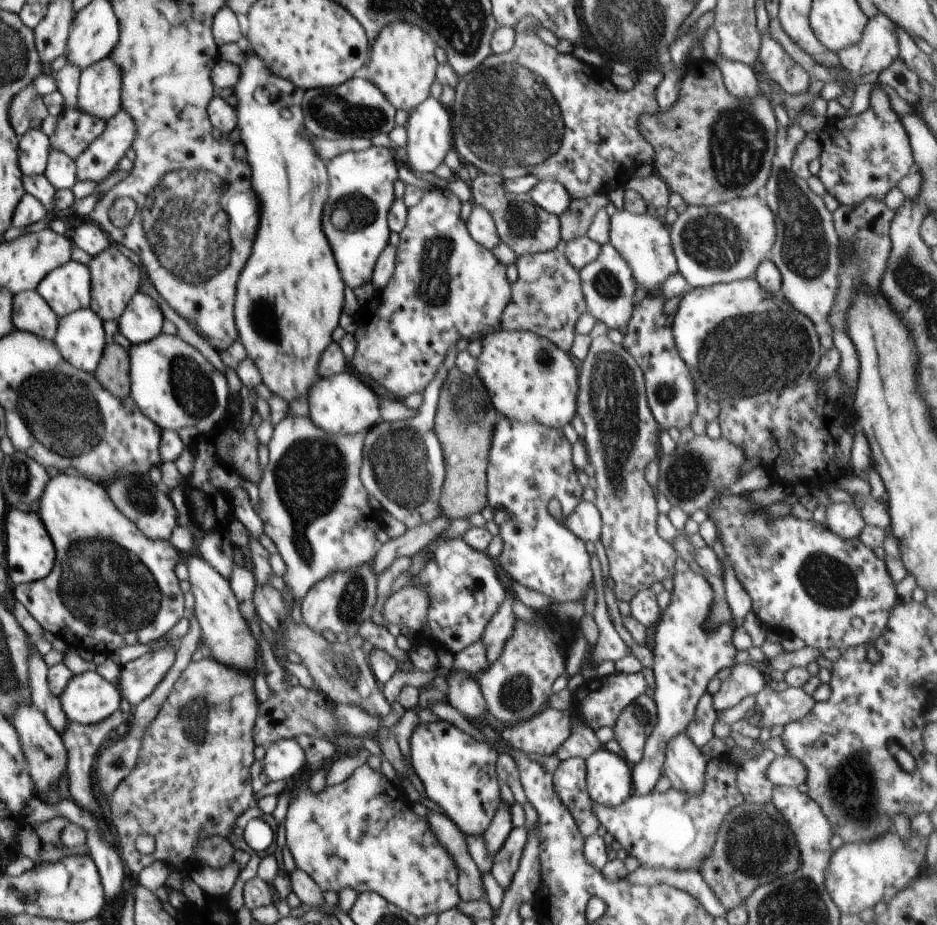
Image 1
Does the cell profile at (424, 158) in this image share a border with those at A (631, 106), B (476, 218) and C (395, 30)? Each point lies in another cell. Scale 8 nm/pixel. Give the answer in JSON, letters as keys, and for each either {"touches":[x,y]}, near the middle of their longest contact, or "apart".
{"A":{"touches":[451,128]},"B":"apart","C":{"touches":[419,104]}}

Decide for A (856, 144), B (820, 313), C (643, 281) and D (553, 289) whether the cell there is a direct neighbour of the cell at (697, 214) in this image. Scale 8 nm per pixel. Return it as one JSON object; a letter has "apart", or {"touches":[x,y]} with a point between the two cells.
{"A":"apart","B":{"touches":[775,228]},"C":{"touches":[672,249]},"D":"apart"}

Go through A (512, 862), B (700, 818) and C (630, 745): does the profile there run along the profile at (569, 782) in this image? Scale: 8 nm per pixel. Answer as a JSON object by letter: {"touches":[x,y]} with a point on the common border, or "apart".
{"A":"apart","B":{"touches":[594,813]},"C":"apart"}

